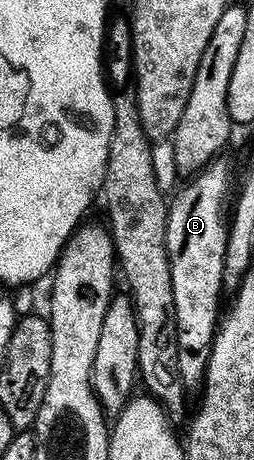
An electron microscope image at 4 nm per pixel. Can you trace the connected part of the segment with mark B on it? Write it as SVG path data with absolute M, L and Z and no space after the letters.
M214 159L200 170L196 175L188 178L189 185L182 184L176 190L177 198L168 202L169 214L167 215L167 239L165 246L167 247L167 255L171 263L171 291L175 291L175 319L177 320L177 370L179 371L179 379L185 384L186 390L197 391L202 388L205 380L205 372L207 371L207 363L211 359L211 347L213 340L217 334L217 326L219 324L219 314L223 309L223 301L221 305L221 293L223 294L223 259L225 258L225 248L227 247L227 239L229 238L229 230L227 228L227 203L225 200L229 197L229 165L225 159Z

